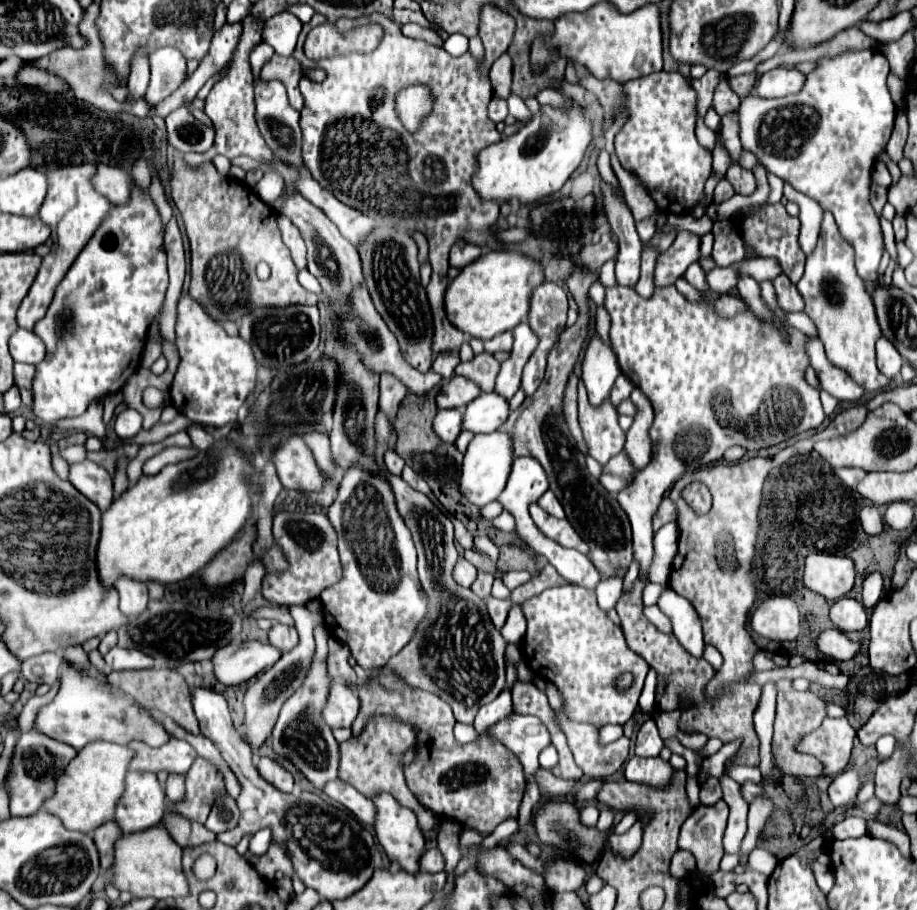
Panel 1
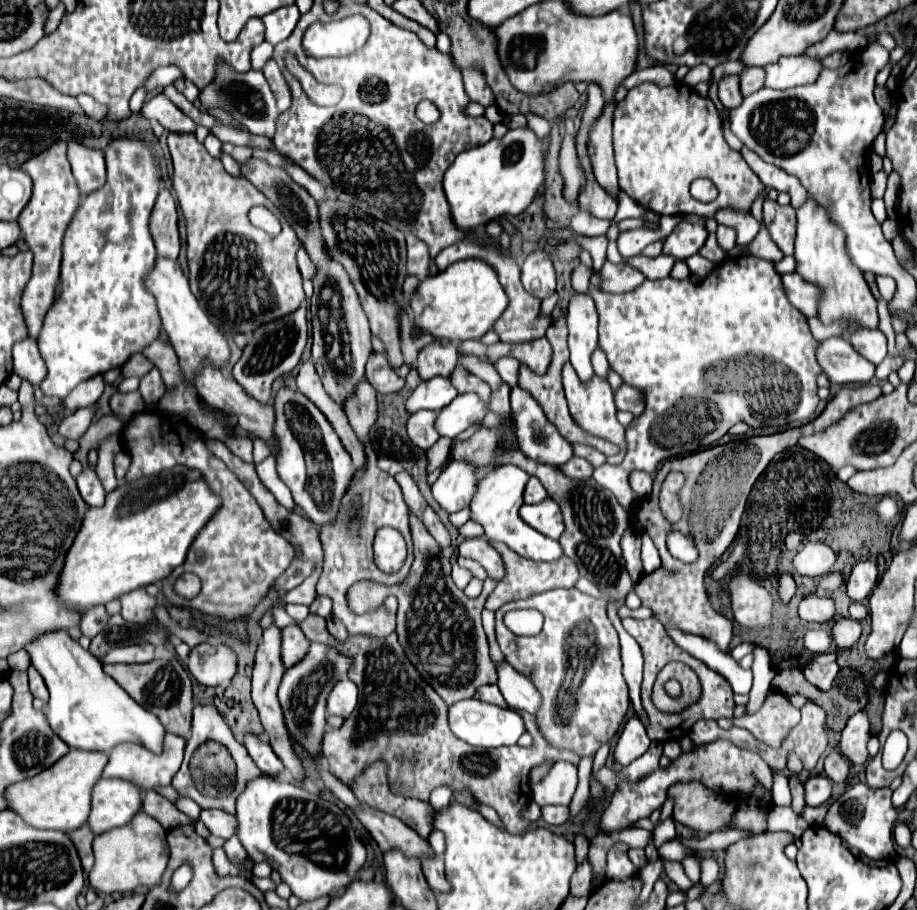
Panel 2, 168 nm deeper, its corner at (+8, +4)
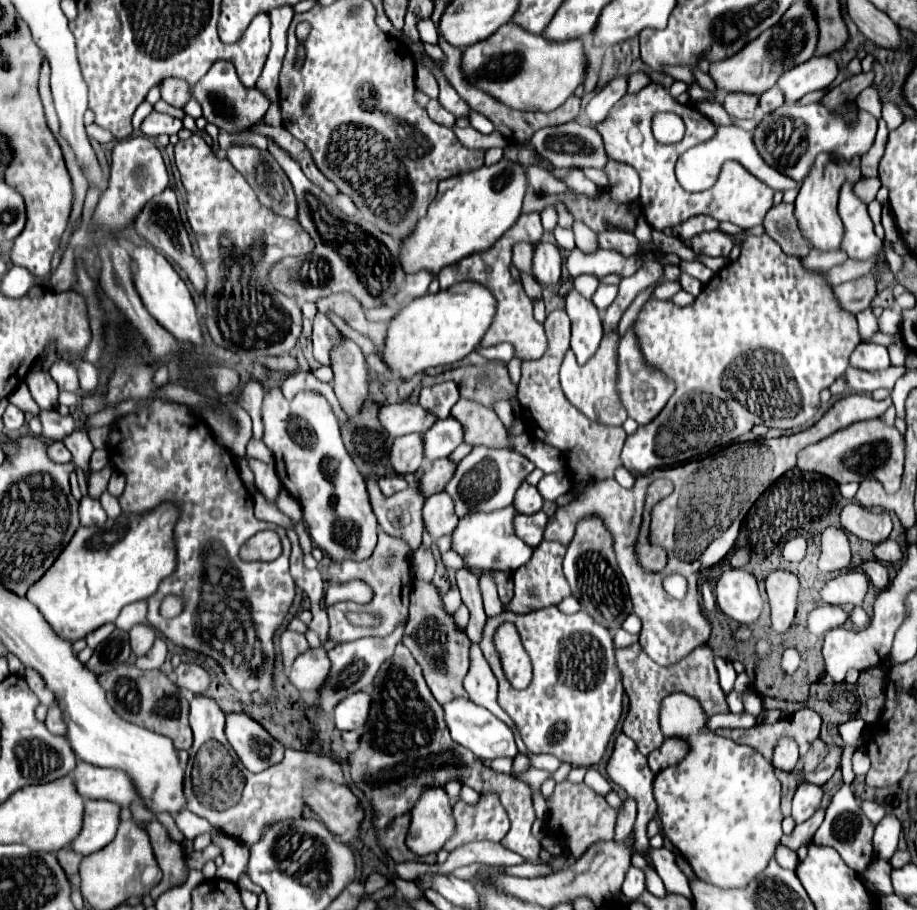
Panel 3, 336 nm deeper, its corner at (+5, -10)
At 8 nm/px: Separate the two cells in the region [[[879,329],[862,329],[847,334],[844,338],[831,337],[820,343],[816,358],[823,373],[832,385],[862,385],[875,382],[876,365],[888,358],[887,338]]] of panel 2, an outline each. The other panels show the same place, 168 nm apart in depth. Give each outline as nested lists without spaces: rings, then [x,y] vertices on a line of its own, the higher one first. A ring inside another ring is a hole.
[[[862,329],[847,334],[847,339],[855,351],[875,365],[881,365],[888,358],[887,338],[879,329]]]
[[[847,336],[831,337],[820,343],[816,358],[832,385],[862,385],[875,382],[876,365],[851,346]]]

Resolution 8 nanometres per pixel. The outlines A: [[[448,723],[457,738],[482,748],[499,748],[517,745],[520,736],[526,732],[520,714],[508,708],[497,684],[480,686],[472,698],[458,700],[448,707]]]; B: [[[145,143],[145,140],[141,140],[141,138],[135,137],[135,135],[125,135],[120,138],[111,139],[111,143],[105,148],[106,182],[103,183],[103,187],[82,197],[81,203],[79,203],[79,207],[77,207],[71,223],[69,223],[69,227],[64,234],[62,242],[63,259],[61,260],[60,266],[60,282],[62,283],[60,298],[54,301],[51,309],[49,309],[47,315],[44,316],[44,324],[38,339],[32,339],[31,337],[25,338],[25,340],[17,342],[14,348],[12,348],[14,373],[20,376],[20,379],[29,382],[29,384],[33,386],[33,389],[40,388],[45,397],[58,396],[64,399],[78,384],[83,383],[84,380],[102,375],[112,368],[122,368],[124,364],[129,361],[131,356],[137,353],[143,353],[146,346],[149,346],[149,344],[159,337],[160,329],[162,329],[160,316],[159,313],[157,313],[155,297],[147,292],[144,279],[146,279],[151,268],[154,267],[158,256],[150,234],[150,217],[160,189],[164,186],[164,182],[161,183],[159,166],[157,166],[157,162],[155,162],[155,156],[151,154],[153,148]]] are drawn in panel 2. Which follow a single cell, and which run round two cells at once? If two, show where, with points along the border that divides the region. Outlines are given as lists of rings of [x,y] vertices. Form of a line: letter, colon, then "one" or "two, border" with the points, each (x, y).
A: two, border (474, 697), (491, 703), (507, 708)
B: two, border (36, 339), (38, 352), (47, 369), (46, 375), (39, 384), (40, 387)

